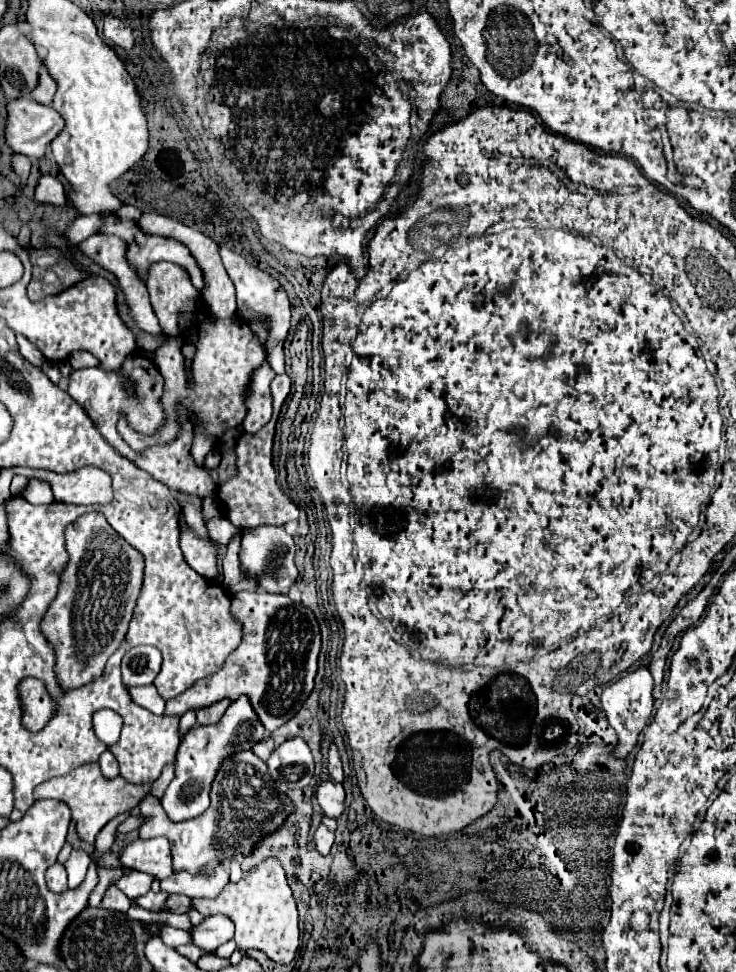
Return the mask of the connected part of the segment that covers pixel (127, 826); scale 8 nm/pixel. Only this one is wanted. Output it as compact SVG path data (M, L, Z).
M140 813L130 815L128 819L124 819L124 821L116 827L116 831L118 831L118 833L130 833L130 831L136 831L136 829L140 829L142 821L146 821L146 817L142 817Z

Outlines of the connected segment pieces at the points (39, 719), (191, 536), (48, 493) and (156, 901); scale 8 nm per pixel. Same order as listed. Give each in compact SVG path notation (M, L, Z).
M24 679L20 683L20 699L24 709L22 723L26 729L42 729L50 717L56 713L56 703L50 699L46 685L40 679Z
M184 525L180 533L180 547L190 567L208 581L216 581L222 573L218 569L218 549L210 541L202 541L198 533Z
M30 479L26 491L24 491L24 499L32 505L48 505L52 503L52 489L48 483L38 481L38 479Z
M148 891L146 895L142 895L142 897L134 899L134 901L136 901L140 907L148 909L148 911L162 911L162 909L164 909L166 899L168 899L168 893L164 893L164 891L160 891L160 893Z

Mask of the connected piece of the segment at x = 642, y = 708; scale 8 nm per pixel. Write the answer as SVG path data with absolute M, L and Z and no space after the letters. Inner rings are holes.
M640 667L628 675L624 675L622 679L614 681L614 685L608 685L602 693L602 707L604 707L604 713L608 715L610 725L614 727L614 731L618 735L618 743L616 743L616 749L612 751L612 757L626 759L628 753L636 747L638 735L646 727L650 713L652 713L652 707L654 707L650 671L646 667Z

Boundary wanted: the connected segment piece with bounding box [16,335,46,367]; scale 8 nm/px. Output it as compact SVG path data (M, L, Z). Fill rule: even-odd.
M16 335L16 339L18 339L18 345L20 345L20 353L22 353L32 365L42 367L42 363L46 361L46 359L42 357L42 353L40 353L24 335Z

